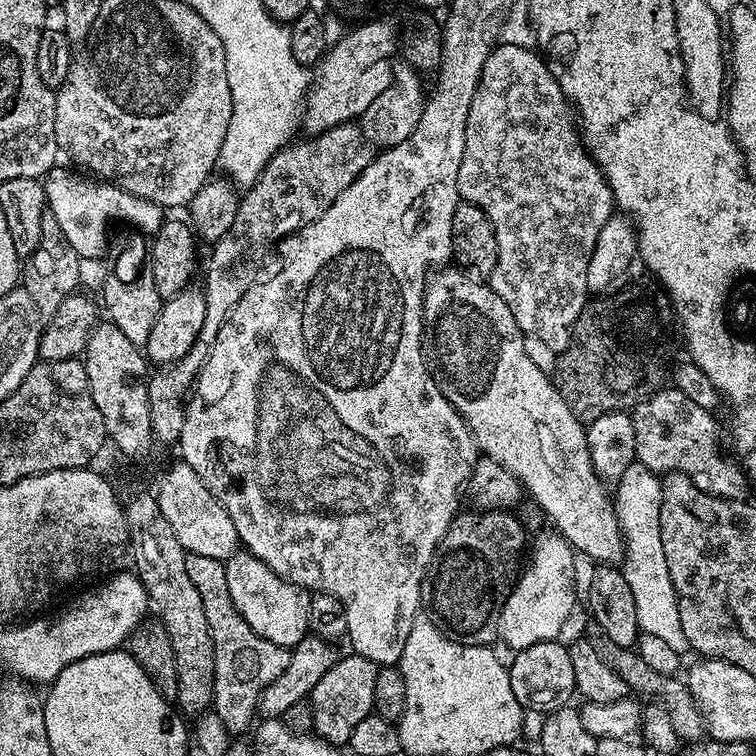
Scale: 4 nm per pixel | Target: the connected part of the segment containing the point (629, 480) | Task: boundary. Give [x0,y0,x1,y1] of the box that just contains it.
[614,462,689,654]

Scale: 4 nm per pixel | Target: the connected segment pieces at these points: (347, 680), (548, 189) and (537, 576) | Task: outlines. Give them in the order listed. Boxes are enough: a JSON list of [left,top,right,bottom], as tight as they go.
[[310,654,378,746],[458,42,614,232],[498,530,577,650]]

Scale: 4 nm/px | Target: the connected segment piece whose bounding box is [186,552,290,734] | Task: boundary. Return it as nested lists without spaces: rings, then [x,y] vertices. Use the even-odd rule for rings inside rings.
[[[189,552],[186,558],[186,570],[190,574],[190,582],[194,582],[198,594],[202,598],[206,623],[210,625],[210,638],[214,642],[214,698],[211,711],[216,712],[218,718],[222,718],[229,734],[236,734],[236,732],[246,731],[248,727],[249,731],[253,727],[252,715],[254,717],[257,715],[262,690],[266,690],[266,686],[270,686],[270,682],[274,682],[274,678],[278,678],[278,674],[282,674],[282,670],[286,670],[286,665],[290,663],[290,651],[274,642],[266,642],[266,638],[254,634],[254,630],[250,630],[250,626],[246,626],[246,618],[242,618],[242,614],[238,614],[238,610],[234,606],[234,598],[230,598],[230,589],[226,587],[224,566],[225,561],[206,558],[203,554]]]

